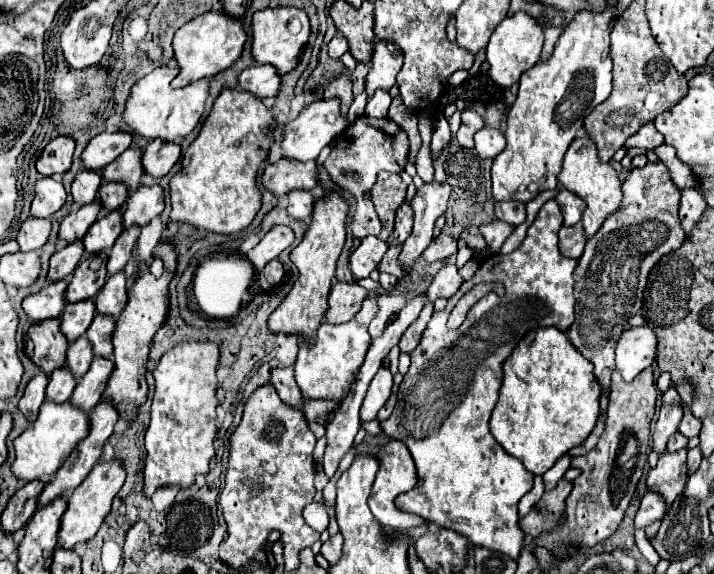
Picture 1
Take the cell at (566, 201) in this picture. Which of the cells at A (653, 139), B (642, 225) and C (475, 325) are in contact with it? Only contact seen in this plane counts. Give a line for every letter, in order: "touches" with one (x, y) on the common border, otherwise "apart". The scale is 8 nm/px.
A: apart
B: apart
C: touches (560, 210)

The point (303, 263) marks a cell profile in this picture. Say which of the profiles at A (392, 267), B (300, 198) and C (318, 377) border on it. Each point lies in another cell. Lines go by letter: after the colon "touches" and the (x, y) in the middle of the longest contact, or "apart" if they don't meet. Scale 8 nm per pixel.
A: apart
B: touches (312, 209)
C: touches (315, 333)

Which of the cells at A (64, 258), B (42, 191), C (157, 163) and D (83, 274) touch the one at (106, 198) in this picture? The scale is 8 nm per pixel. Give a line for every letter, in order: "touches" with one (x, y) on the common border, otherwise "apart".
A: apart
B: apart
C: apart
D: apart

